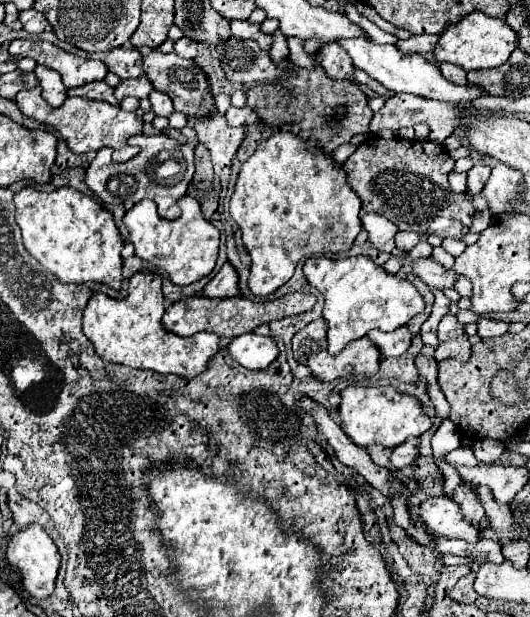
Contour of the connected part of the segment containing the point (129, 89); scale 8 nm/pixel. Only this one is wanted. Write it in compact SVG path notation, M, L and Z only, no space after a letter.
M142 75L142 77L136 77L136 79L124 79L118 87L116 87L116 91L114 91L114 95L118 97L118 99L124 99L124 97L128 97L128 95L132 95L132 97L136 97L136 99L144 99L144 97L148 97L150 93L152 93L152 83L146 79L146 75Z

